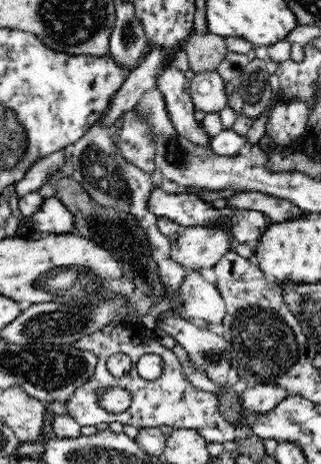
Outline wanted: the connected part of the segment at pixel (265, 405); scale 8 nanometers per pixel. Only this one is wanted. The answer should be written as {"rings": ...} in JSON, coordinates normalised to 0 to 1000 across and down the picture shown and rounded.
{"rings":[[[801,828],[754,845],[757,873],[785,892],[844,888],[900,849],[882,832],[850,828]]]}

